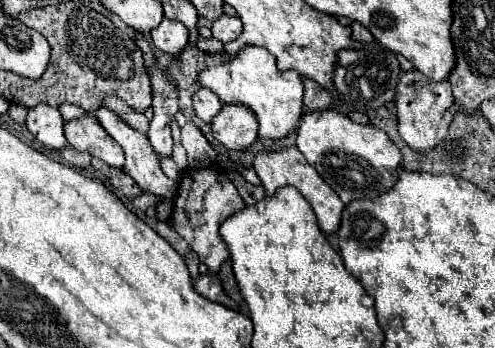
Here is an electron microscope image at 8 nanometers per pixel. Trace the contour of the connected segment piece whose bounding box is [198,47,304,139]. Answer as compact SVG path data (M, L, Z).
M244 47L230 61L198 71L198 83L202 87L212 89L224 103L248 105L258 117L260 137L266 139L286 137L300 121L302 95L304 95L302 79L296 71L280 71L276 67L276 59L264 47Z

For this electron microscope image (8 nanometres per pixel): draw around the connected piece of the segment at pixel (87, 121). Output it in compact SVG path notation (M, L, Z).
M84 113L82 117L66 123L64 133L76 151L86 151L110 167L124 169L124 149L100 127L94 115Z

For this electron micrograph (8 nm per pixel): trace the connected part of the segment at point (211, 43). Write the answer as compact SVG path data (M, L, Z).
M198 36L197 48L203 52L215 54L224 51L224 45L218 41L218 39L214 39L214 37L210 37L209 39Z

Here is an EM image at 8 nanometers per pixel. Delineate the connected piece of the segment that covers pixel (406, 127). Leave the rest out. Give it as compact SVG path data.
M402 71L396 85L396 111L398 111L398 131L400 137L406 141L408 147L414 151L430 151L434 145L438 145L448 131L448 125L452 123L452 89L448 81L430 81L426 75L418 71Z

